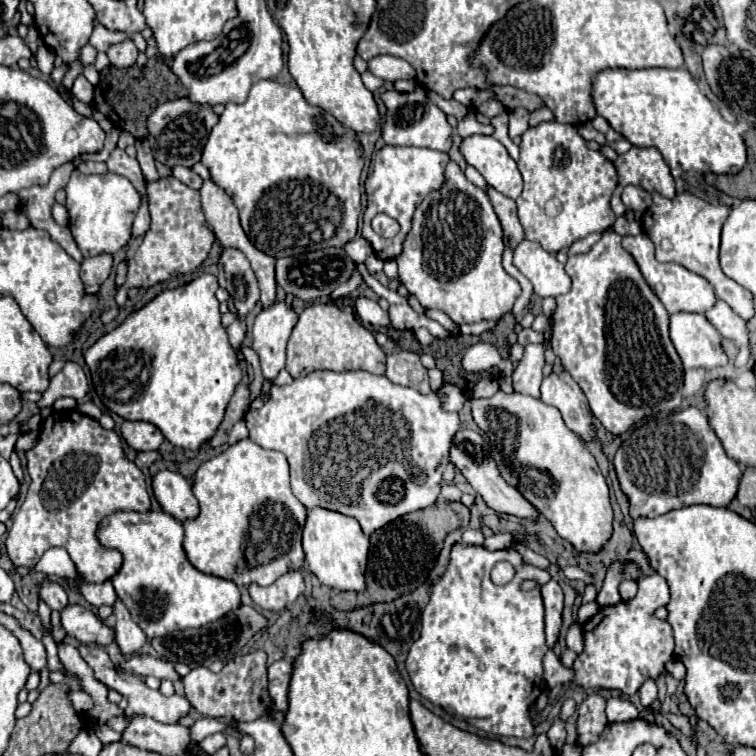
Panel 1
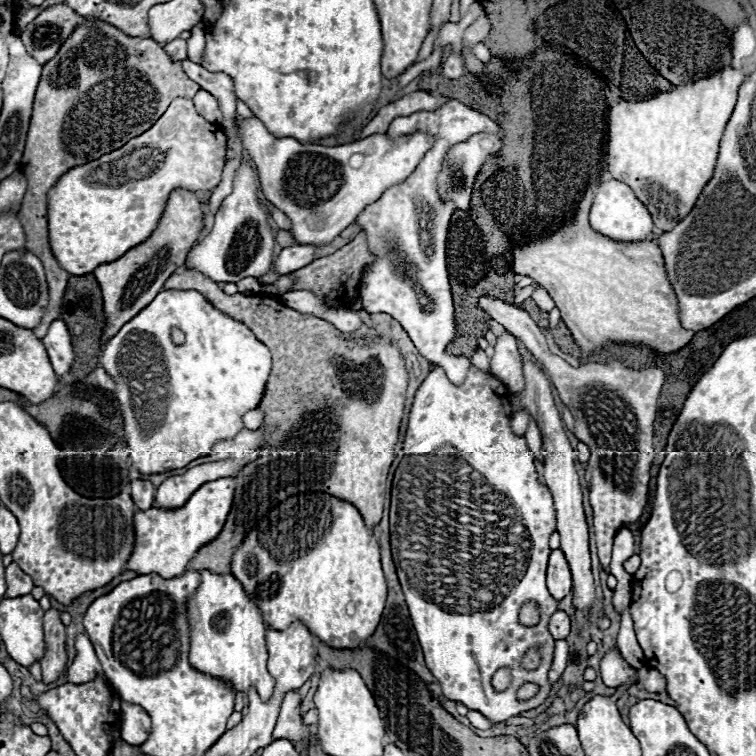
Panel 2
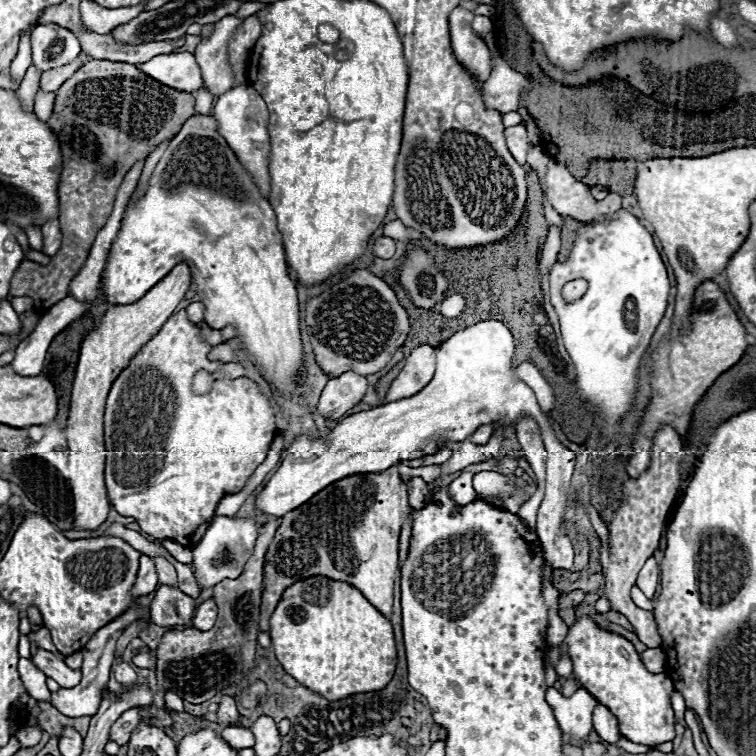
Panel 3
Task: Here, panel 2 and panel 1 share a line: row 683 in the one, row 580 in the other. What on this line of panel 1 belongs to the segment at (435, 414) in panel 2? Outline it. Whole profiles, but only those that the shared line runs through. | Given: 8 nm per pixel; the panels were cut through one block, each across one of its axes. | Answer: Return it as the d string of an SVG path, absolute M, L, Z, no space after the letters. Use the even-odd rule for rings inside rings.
M456 542L450 552L448 568L432 586L430 602L422 612L420 638L414 640L406 658L406 670L416 692L434 706L466 719L486 733L516 738L532 736L534 726L528 716L528 708L546 688L542 678L542 658L548 646L544 642L544 606L540 586L548 580L550 574L546 570L524 562L520 552L514 548L490 552L484 546ZM500 560L508 560L516 568L516 576L506 586L496 586L490 580L490 570ZM524 580L534 580L538 586L526 592L520 588Z

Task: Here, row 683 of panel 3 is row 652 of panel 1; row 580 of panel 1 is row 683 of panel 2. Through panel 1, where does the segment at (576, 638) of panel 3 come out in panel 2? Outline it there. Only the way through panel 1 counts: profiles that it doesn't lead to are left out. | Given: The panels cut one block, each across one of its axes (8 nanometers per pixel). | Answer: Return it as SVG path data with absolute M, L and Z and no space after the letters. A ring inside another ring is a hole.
M642 666L640 670L638 670L638 684L646 690L646 692L650 692L650 694L660 694L660 692L664 692L666 690L666 680L662 678L662 674L658 672L658 670L654 670L654 668L648 668L648 666Z

